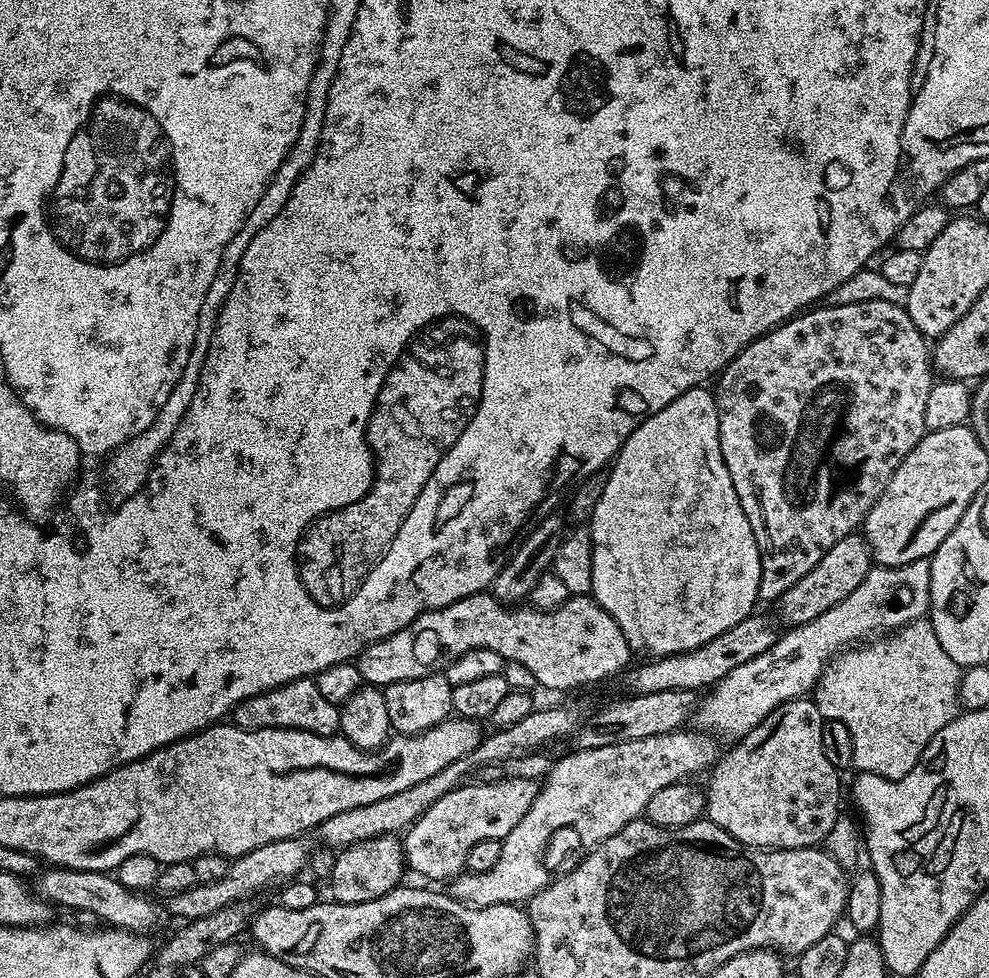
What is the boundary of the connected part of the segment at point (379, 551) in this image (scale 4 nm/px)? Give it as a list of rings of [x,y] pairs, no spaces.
[[[372,484],[370,490],[342,512],[318,518],[302,538],[298,546],[298,572],[304,590],[318,602],[318,612],[338,612],[338,606],[354,596],[354,590],[362,586],[362,578],[378,566],[388,550],[396,550],[396,526],[404,524],[404,516],[412,516],[412,500],[420,500],[420,484]]]

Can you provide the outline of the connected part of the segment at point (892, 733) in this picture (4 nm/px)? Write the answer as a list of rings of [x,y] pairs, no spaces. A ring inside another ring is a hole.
[[[921,618],[911,620],[904,627],[881,635],[871,642],[864,642],[859,646],[853,646],[841,652],[818,678],[814,689],[814,699],[818,710],[824,715],[825,721],[832,723],[833,720],[834,723],[841,724],[848,731],[848,740],[852,743],[852,764],[856,767],[855,771],[857,773],[869,772],[870,774],[878,774],[891,780],[897,780],[906,774],[910,774],[910,770],[914,770],[914,766],[918,762],[922,750],[926,750],[930,738],[934,738],[934,734],[938,734],[938,730],[942,730],[942,726],[946,726],[946,722],[950,722],[958,715],[961,671],[962,669],[954,662],[954,658],[950,658],[950,654],[946,654],[946,650],[942,650],[942,642],[938,642],[938,634],[934,634],[931,619]]]

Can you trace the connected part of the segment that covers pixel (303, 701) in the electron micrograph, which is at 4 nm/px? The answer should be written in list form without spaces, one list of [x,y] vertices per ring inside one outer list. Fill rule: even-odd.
[[[312,678],[291,680],[289,684],[246,698],[232,709],[230,720],[237,728],[251,732],[263,728],[293,728],[323,736],[334,736],[340,732],[340,708],[322,695]]]

